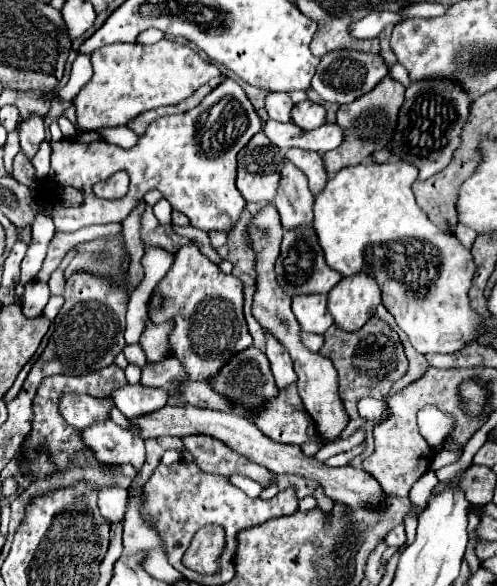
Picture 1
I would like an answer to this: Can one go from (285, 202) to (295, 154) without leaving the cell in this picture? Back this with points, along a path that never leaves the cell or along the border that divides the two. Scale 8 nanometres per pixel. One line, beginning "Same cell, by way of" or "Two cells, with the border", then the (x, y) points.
Two cells, with the border (284, 156), (286, 158), (289, 158), (307, 176), (307, 181), (310, 190), (314, 193), (315, 197)

